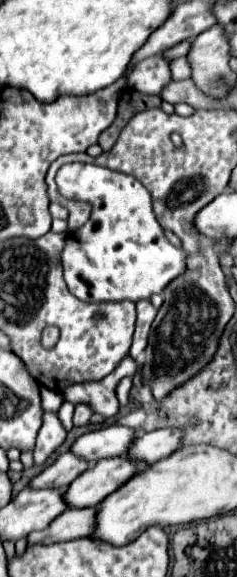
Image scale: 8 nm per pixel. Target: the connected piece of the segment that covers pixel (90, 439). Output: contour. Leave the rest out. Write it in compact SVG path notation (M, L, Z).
M113 423L109 427L81 435L71 447L71 451L79 453L79 457L85 457L85 461L95 465L99 459L125 455L135 439L137 439L135 429Z

